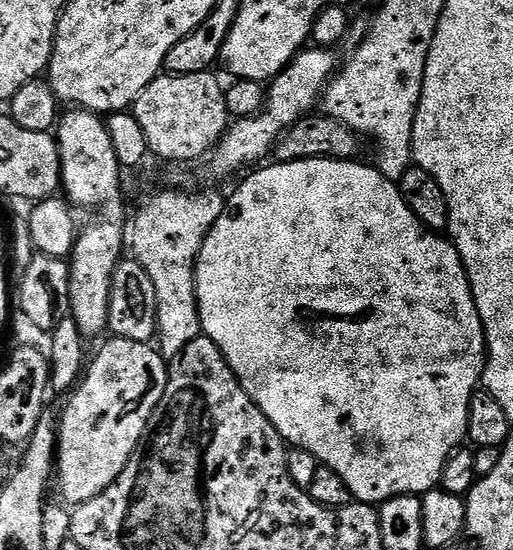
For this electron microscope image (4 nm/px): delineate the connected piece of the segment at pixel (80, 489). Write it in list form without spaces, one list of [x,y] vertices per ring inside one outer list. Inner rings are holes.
[[[108,338],[108,343],[100,349],[95,355],[95,360],[90,360],[86,366],[85,374],[74,388],[73,394],[70,396],[71,404],[64,411],[61,411],[59,421],[59,430],[57,432],[57,487],[59,483],[59,491],[62,502],[67,505],[78,505],[89,501],[93,497],[97,497],[105,489],[109,489],[109,485],[113,485],[113,481],[117,481],[117,477],[125,469],[125,465],[132,462],[136,458],[137,452],[140,450],[141,444],[144,442],[145,436],[149,431],[149,424],[154,420],[155,410],[161,401],[161,397],[165,393],[165,385],[167,384],[167,372],[169,370],[168,360],[159,354],[158,350],[151,343],[138,343],[137,341],[129,341],[128,339]]]

